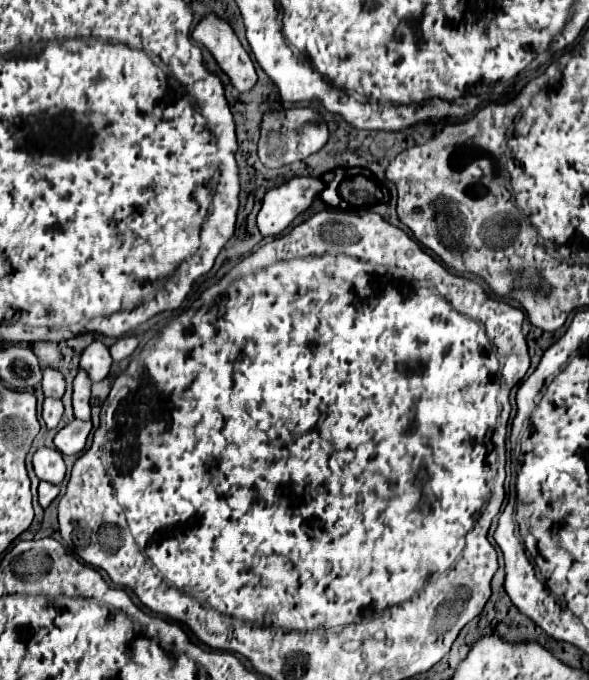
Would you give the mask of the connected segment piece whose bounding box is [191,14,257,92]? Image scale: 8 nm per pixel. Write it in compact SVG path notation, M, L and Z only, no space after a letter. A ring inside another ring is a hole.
M207 14L193 28L191 36L207 46L207 50L215 56L217 64L231 78L237 92L247 92L255 86L255 66L227 20L219 18L217 14Z

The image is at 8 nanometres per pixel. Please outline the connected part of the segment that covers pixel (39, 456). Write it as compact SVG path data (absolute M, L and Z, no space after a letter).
M39 448L33 454L33 468L39 480L59 484L65 478L65 462L63 454L51 448Z

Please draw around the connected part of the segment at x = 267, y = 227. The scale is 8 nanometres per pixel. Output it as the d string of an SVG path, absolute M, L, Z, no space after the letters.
M295 176L289 182L273 188L263 198L263 208L257 216L257 226L263 236L281 234L301 212L305 212L323 190L325 182L311 176Z

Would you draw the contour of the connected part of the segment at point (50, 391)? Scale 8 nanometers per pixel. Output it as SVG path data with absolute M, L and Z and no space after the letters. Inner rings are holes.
M45 368L43 370L43 392L45 396L61 398L65 392L65 378L57 368Z

